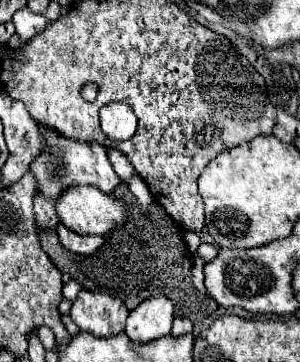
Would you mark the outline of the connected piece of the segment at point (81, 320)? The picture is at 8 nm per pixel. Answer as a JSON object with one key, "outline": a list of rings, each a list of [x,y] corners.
{"outline":[[[80,290],[70,308],[70,318],[80,330],[94,336],[116,336],[124,332],[128,308],[120,298],[112,298],[102,292]]]}

